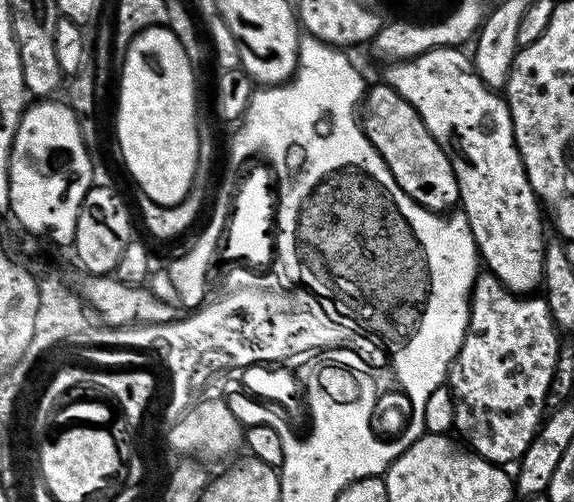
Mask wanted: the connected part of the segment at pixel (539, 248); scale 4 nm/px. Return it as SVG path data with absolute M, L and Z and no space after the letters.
M439 47L414 56L413 59L398 60L388 65L390 68L386 70L383 80L400 96L407 98L411 106L415 106L427 130L431 130L435 142L439 142L439 146L447 154L457 179L459 208L469 224L484 267L486 264L489 267L486 269L499 277L505 287L515 294L533 294L543 284L547 243L545 228L541 225L543 208L525 173L515 134L509 136L513 129L513 119L508 103L481 80L480 74L474 68L474 61L461 52L463 51L460 47Z

